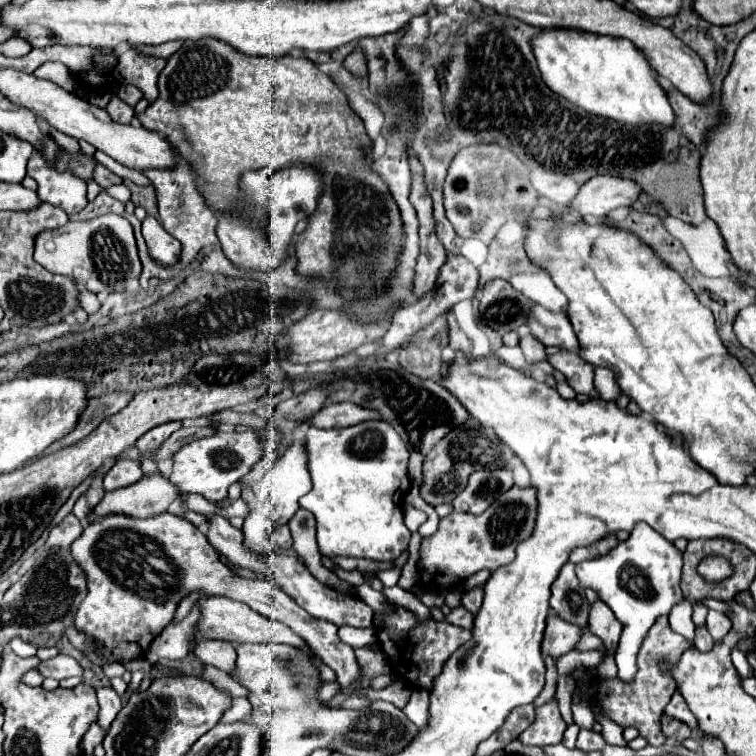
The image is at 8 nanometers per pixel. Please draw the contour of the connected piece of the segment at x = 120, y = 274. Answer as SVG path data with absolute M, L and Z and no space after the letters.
M104 214L88 222L68 220L60 228L40 232L36 236L36 260L54 274L76 278L94 294L124 292L126 280L138 278L142 272L132 226L124 216L116 214Z

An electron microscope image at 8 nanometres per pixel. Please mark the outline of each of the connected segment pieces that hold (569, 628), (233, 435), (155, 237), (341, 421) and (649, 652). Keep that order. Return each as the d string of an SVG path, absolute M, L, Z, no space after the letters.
M548 616L546 620L546 630L544 630L544 640L542 640L542 654L552 656L558 660L566 652L572 650L572 646L580 638L580 628L558 618L558 616Z
M220 430L210 438L194 440L182 446L172 456L172 462L170 482L174 482L178 490L196 492L210 502L220 502L228 496L228 488L242 476L246 476L246 470L250 470L250 466L258 462L258 432L248 430L244 434L238 434L234 430Z
M146 216L146 220L142 222L142 234L148 244L148 252L156 262L174 264L178 260L182 244L174 236L166 234L166 230L156 218Z
M340 402L340 404L324 404L318 414L308 422L308 426L316 428L342 428L342 426L354 426L366 420L380 420L382 416L376 410L362 408L358 404Z
M660 616L658 622L655 622L646 634L644 644L638 652L636 680L630 682L630 684L622 682L620 678L602 680L602 682L598 682L596 686L590 688L590 696L596 700L600 710L604 714L608 714L616 724L620 724L622 728L634 726L640 732L640 736L648 740L648 744L662 746L666 742L666 736L660 730L660 716L664 714L664 708L674 694L674 680L670 678L670 674L662 674L658 662L660 660L678 662L682 652L688 650L688 648L690 648L690 642L684 636L670 630L668 616Z

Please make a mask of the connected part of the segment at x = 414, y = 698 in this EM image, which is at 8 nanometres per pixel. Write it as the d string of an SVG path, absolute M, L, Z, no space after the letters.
M414 688L408 704L402 711L412 723L422 728L428 723L429 704L429 692L421 688Z

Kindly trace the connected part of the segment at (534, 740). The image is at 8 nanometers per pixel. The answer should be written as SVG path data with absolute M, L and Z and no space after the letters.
M556 700L536 708L536 718L528 726L528 730L522 732L520 742L532 744L532 746L548 746L562 742L562 734L566 730L566 722L560 716Z

